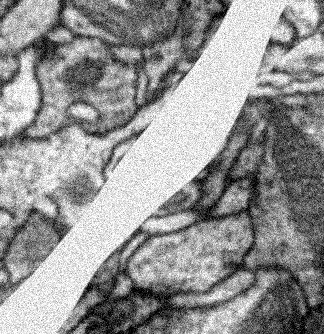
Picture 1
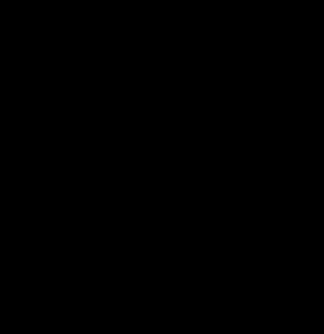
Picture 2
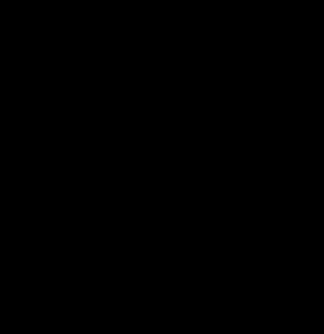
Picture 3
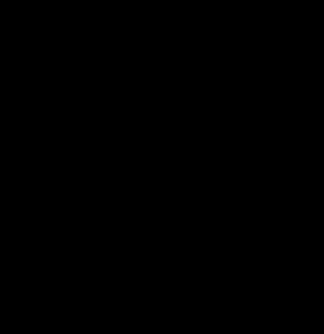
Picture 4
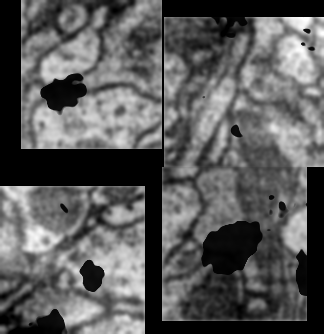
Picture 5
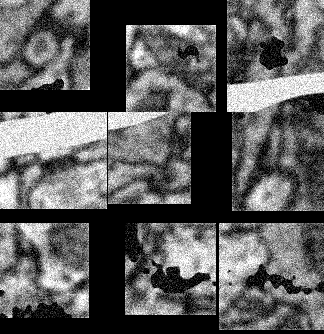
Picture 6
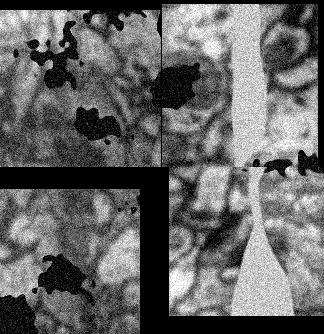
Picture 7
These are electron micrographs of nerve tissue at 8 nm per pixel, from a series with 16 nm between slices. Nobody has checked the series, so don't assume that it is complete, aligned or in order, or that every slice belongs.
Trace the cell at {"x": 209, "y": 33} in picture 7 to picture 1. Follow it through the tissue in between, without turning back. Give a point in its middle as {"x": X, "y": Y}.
{"x": 41, "y": 180}

